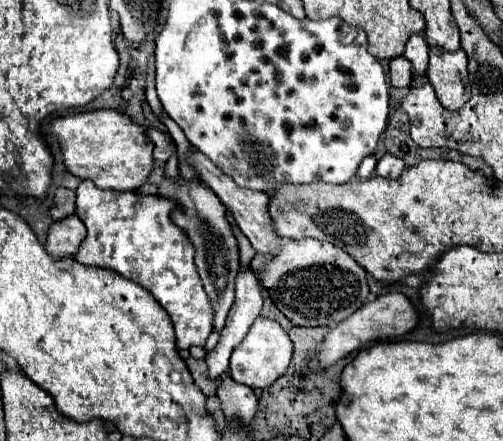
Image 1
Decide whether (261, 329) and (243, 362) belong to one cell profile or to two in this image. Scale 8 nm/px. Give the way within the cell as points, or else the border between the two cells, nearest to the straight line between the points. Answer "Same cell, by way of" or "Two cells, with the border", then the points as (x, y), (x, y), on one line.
Same cell, by way of (252, 357)

